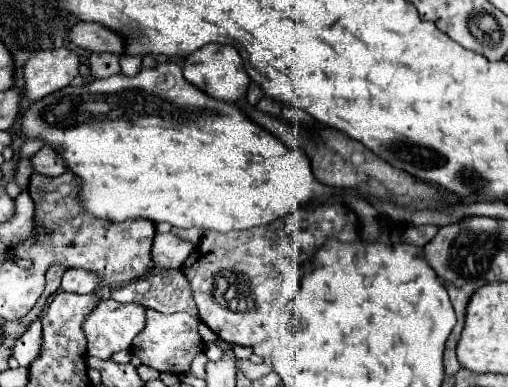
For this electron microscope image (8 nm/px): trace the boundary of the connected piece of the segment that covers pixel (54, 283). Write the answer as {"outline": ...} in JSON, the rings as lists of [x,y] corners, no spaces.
{"outline":[[[52,265],[46,271],[46,295],[54,295],[60,289],[60,279],[62,279],[64,271],[66,271],[66,267],[60,267],[60,265]]]}

